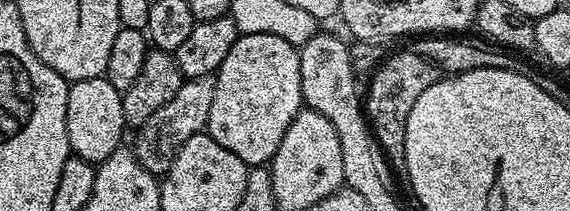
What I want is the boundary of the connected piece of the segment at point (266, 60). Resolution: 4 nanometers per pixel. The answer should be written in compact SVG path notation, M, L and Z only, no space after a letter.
M240 35L214 78L213 107L209 107L205 132L247 166L266 166L281 147L289 123L304 108L299 49L277 35Z

